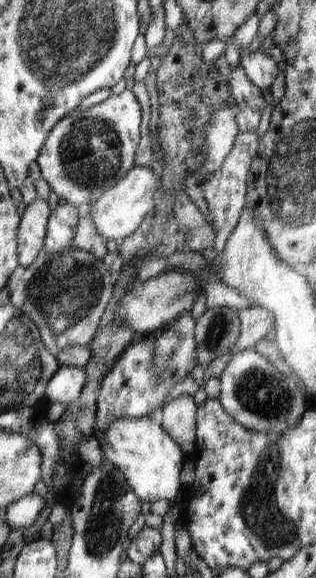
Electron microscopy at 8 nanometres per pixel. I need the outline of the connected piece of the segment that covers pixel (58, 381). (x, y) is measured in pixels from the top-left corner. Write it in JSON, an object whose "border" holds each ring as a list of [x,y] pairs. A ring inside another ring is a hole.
{"border":[[[60,366],[47,385],[49,403],[74,402],[86,382],[86,371],[82,367]]]}

